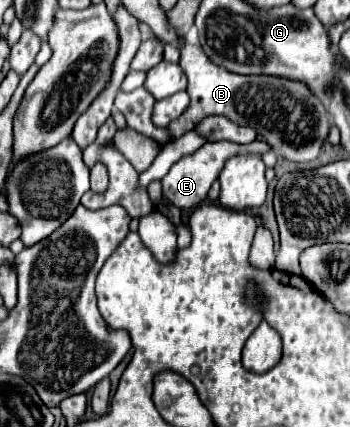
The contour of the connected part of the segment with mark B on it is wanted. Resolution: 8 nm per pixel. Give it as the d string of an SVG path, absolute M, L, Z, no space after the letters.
M183 45L181 51L181 69L187 75L187 93L191 97L189 107L185 109L179 121L169 125L175 139L181 137L207 115L225 115L237 125L253 125L257 135L275 151L279 157L295 163L309 163L315 161L327 141L329 135L329 119L325 105L311 93L311 89L303 81L275 77L275 75L237 75L229 73L227 69L215 65L199 47Z

